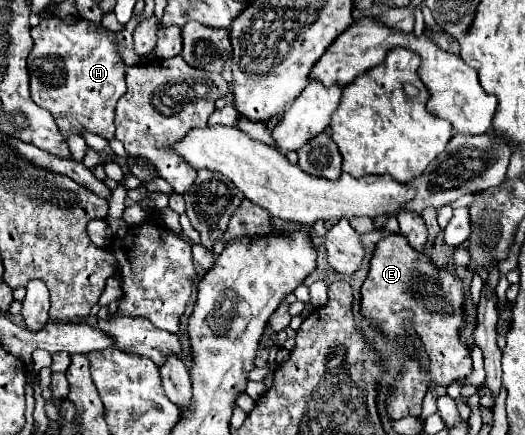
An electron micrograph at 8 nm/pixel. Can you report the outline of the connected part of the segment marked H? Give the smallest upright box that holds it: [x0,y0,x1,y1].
[27,16,127,140]

